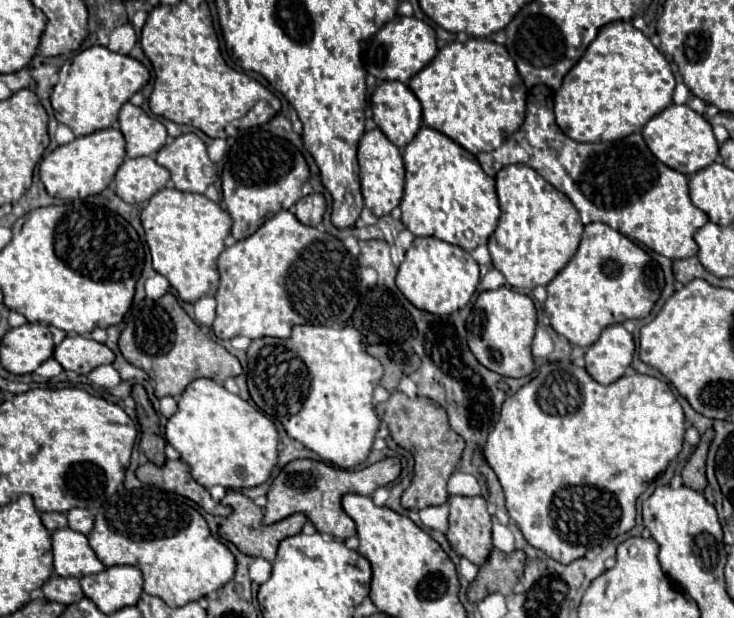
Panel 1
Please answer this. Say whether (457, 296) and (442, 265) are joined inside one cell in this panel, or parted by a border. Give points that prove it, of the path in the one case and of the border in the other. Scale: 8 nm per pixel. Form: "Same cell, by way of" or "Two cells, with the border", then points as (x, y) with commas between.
Same cell, by way of (447, 282)

